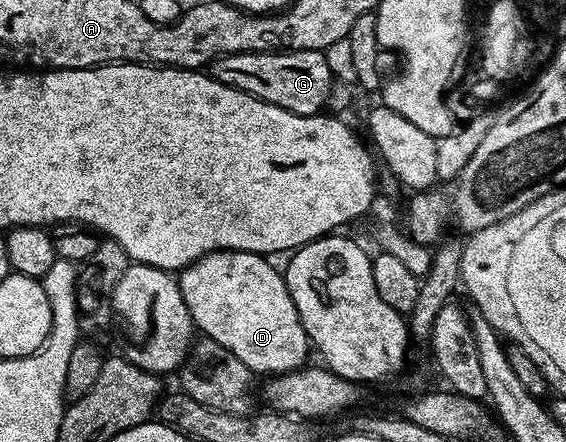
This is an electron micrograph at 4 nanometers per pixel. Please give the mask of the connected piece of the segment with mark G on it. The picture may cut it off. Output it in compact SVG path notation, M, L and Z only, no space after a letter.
M317 49L316 51L292 51L291 53L233 53L227 57L220 57L212 65L212 76L220 83L230 85L233 89L244 91L253 97L259 97L261 101L272 103L276 107L284 107L284 111L292 111L296 115L304 115L305 117L312 117L321 114L327 108L327 101L329 100L330 88L334 85L336 77L330 74L330 61L323 50Z

